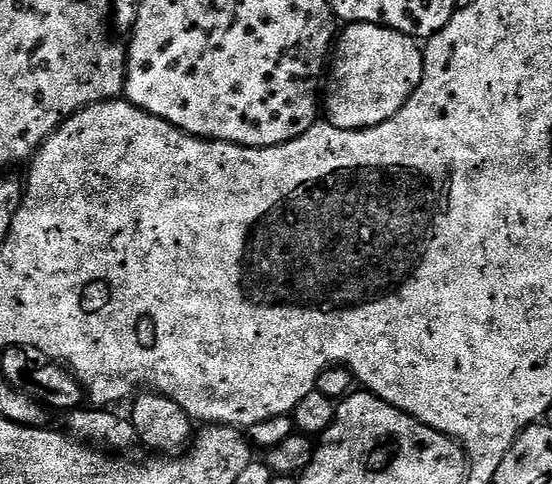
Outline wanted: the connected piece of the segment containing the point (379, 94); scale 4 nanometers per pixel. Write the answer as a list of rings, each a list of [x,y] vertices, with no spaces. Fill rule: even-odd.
[[[349,23],[342,29],[323,89],[323,113],[337,129],[370,129],[395,116],[419,87],[425,55],[414,38],[383,25]]]

